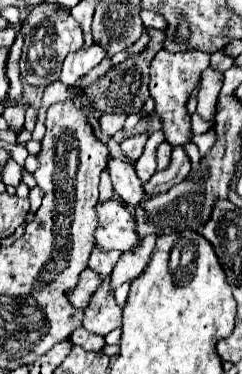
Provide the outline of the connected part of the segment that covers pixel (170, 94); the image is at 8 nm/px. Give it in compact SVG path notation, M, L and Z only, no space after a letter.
M160 50L150 66L150 96L154 100L154 114L162 122L162 132L170 146L184 146L192 138L190 114L186 110L186 102L192 90L198 86L202 70L208 68L208 54L200 50L186 50L172 54L168 50Z

